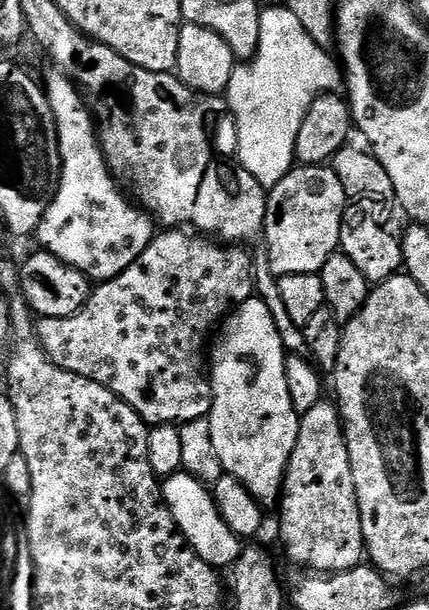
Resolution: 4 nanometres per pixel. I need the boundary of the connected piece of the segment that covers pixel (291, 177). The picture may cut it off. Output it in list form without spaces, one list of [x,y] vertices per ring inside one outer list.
[[[300,165],[294,167],[268,193],[268,206],[264,220],[262,241],[268,244],[266,260],[272,272],[285,277],[291,273],[319,273],[320,268],[340,247],[342,215],[350,204],[338,175],[331,167],[324,165]]]

